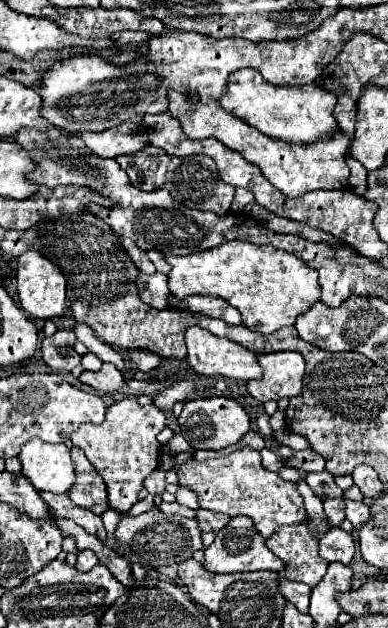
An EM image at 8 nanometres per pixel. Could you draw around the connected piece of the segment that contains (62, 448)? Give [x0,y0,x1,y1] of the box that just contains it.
[17,438,75,494]

